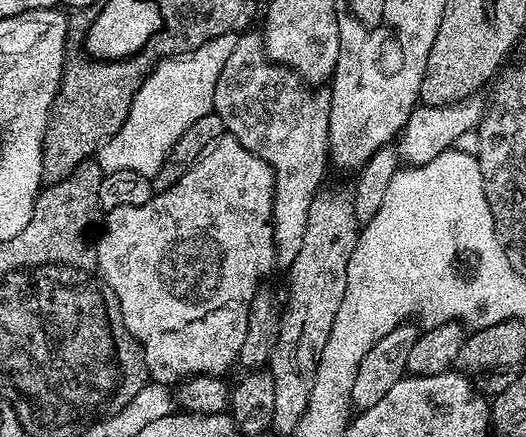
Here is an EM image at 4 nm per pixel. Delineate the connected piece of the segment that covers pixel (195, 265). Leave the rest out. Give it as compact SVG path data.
M225 138L213 144L198 163L186 170L186 174L182 174L174 186L170 186L170 190L155 193L146 206L118 206L103 217L104 233L100 241L94 244L96 266L108 291L118 298L126 330L140 343L148 375L153 381L172 386L190 376L220 376L232 363L237 363L242 350L242 338L246 338L250 306L258 291L256 283L260 276L273 271L276 262L276 247L272 241L272 195L275 189L276 179L272 177L270 166L262 162L262 158L250 154L250 150L246 150L246 146L238 141Z

